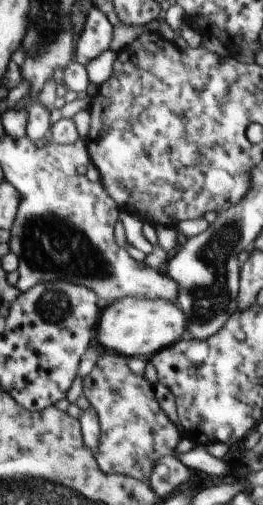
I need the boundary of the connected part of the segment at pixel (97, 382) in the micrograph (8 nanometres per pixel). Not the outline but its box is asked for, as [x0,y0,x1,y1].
[79,350,182,482]

